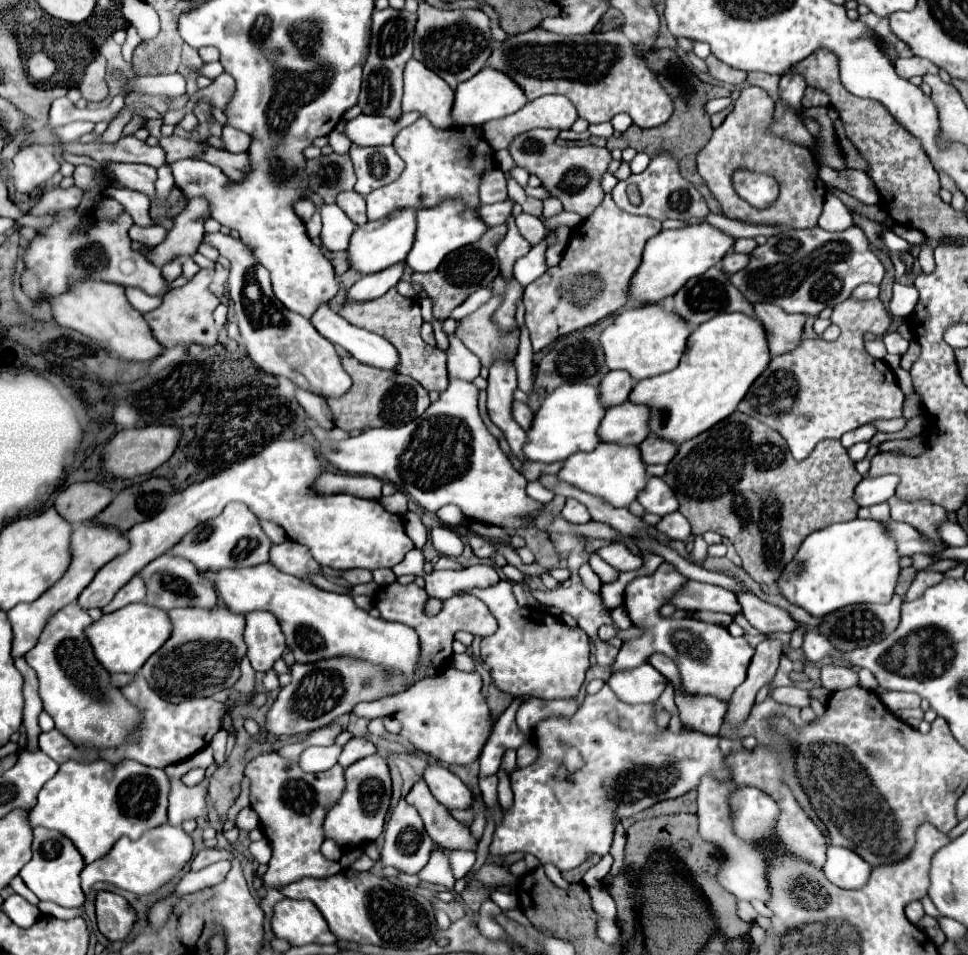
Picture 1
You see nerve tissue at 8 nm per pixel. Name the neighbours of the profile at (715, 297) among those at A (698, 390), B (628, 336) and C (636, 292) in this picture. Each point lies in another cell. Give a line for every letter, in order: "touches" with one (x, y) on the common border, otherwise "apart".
A: touches (724, 312)
B: touches (682, 317)
C: touches (693, 277)

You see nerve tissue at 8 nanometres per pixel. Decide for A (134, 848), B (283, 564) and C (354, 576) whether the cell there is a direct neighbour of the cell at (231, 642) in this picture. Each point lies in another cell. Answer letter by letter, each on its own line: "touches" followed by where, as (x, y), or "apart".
A: apart
B: apart
C: apart

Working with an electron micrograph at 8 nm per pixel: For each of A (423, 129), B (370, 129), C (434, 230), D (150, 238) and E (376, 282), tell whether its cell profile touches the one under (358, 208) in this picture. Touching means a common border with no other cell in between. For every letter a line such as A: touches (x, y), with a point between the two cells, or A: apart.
A: touches (365, 209)
B: apart
C: apart
D: apart
E: apart

